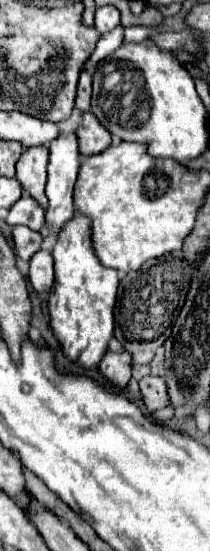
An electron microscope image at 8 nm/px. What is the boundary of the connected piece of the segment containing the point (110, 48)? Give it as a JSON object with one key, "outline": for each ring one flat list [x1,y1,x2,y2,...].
{"outline":[[119,24,115,30,111,30,107,34,101,34,101,38,97,42,97,48,91,54,91,58,89,58,89,64,97,66,105,56,109,56,111,52,115,52,121,46,121,42,123,42,123,26]]}

